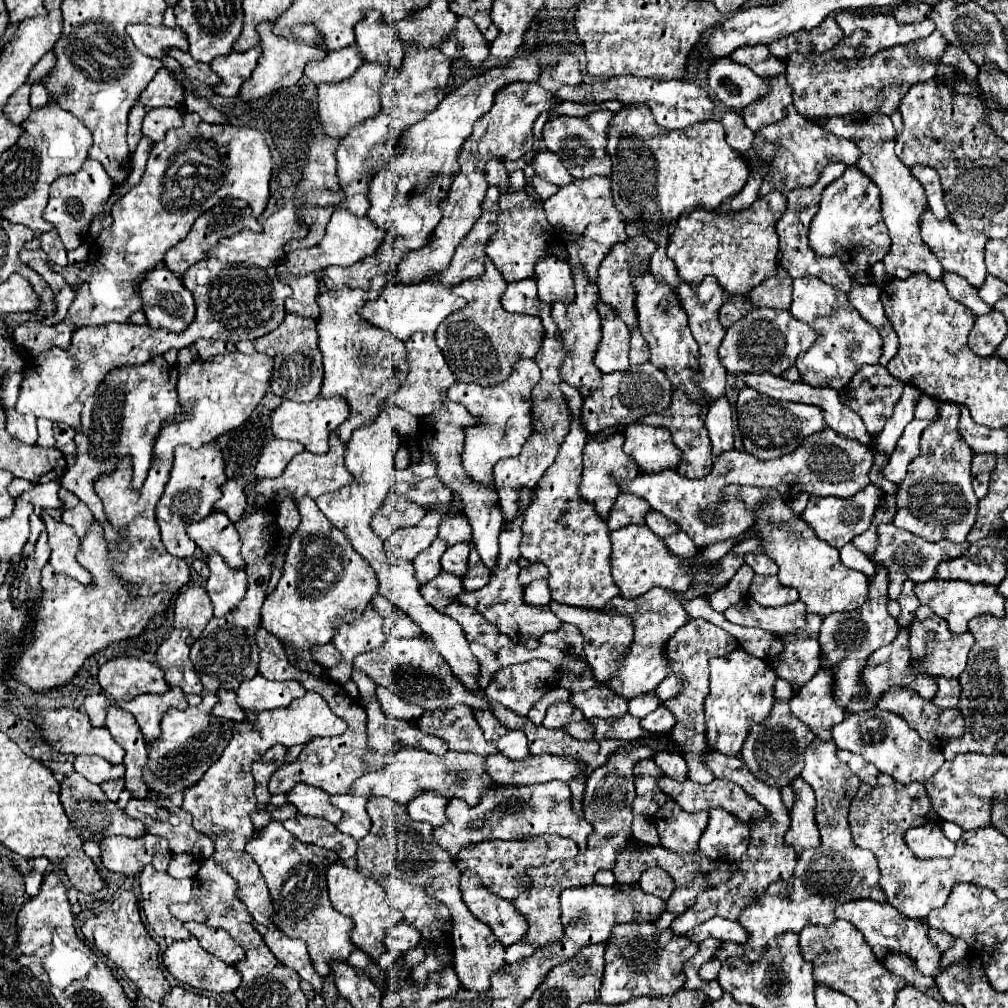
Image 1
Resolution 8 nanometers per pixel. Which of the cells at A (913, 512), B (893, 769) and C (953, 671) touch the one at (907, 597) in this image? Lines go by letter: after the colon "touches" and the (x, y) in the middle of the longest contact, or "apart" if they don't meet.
A: apart
B: apart
C: touches (913, 616)

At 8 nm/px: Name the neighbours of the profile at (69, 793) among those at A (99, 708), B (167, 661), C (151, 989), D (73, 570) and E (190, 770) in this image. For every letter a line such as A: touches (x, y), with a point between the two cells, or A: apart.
A: apart
B: apart
C: apart
D: apart
E: apart

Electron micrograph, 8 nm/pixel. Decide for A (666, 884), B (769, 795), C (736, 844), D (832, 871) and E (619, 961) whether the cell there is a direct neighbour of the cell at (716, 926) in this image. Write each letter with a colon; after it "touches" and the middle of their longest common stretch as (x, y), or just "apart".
A: apart
B: touches (712, 917)
C: apart
D: touches (737, 942)
E: touches (691, 940)

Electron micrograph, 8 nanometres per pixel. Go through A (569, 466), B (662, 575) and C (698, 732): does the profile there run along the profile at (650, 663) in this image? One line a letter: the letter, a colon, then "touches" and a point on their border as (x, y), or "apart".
A: touches (608, 601)
B: touches (648, 591)
C: touches (673, 635)

